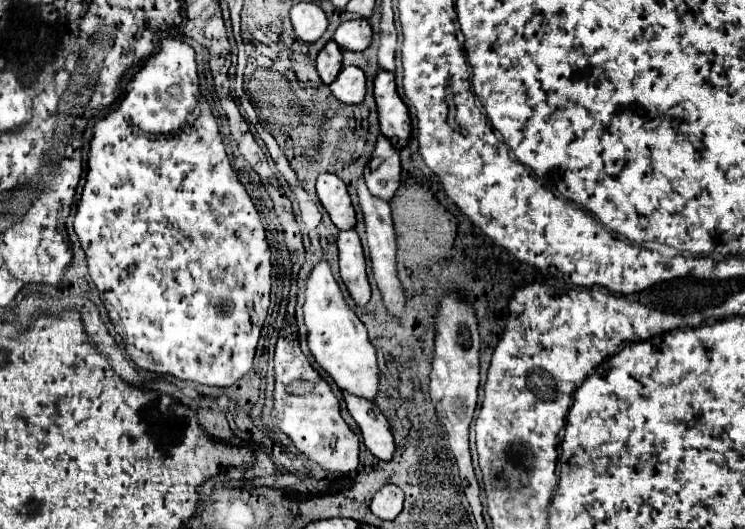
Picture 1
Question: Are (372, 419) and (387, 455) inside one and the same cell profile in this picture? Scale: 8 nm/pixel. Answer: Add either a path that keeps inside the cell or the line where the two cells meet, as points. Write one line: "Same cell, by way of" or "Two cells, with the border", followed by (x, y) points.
Same cell, by way of (378, 437)

